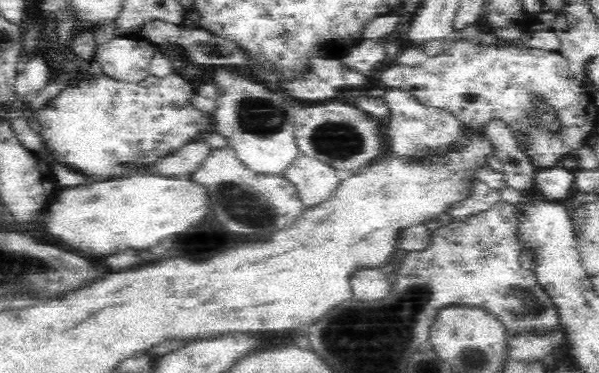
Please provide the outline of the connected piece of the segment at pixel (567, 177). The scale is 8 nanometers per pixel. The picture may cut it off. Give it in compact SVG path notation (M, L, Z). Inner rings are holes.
M558 166L545 169L539 168L534 184L535 188L539 190L541 198L544 198L545 201L567 200L567 198L557 198L555 194L569 194L571 190L575 190L573 172ZM545 192L551 192L551 194L545 194Z

